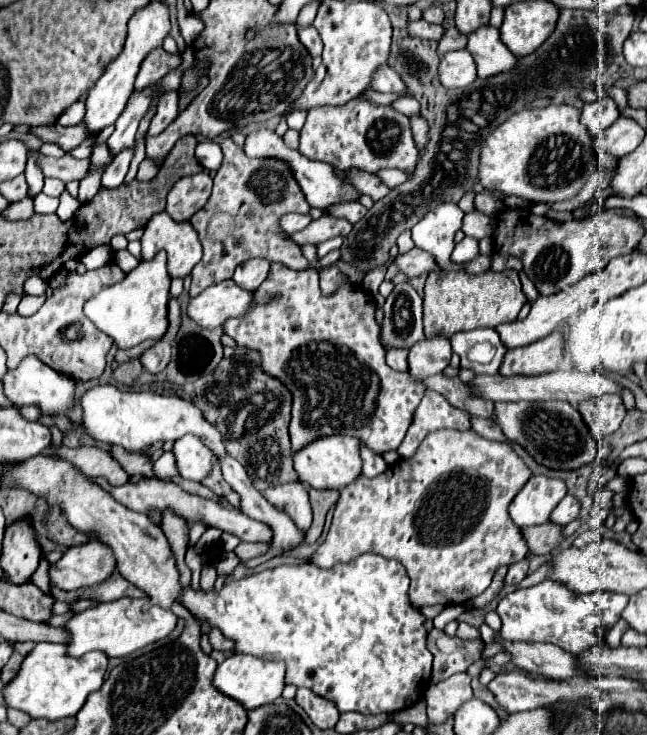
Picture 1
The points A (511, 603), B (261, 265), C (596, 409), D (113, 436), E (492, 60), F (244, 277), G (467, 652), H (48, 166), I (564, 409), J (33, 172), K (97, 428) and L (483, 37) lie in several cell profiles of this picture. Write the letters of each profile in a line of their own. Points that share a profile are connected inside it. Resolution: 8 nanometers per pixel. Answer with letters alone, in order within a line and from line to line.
A
B F
C
D K
E L
G
H
I
J

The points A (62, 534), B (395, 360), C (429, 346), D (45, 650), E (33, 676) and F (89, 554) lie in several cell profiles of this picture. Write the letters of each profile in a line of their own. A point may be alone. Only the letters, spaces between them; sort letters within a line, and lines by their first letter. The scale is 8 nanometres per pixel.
A
B
C
D E
F

